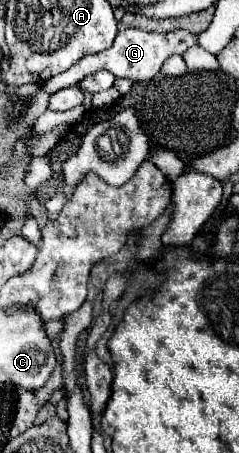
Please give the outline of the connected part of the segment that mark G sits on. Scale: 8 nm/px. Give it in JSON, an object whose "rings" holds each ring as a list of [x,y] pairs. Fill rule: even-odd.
{"rings":[[[124,27],[114,45],[106,51],[100,51],[100,53],[94,53],[94,55],[86,55],[82,57],[74,67],[70,67],[68,71],[60,73],[60,75],[54,75],[50,81],[46,81],[42,85],[42,91],[52,95],[56,93],[58,89],[64,89],[68,85],[74,85],[78,79],[82,79],[84,75],[90,75],[94,71],[100,71],[100,69],[106,69],[110,71],[114,77],[126,77],[130,81],[150,81],[162,67],[164,59],[170,57],[170,55],[182,55],[186,49],[190,49],[192,45],[196,45],[196,37],[188,31],[170,31],[170,33],[148,33],[148,31],[140,31],[140,29],[130,29],[130,27]]]}

